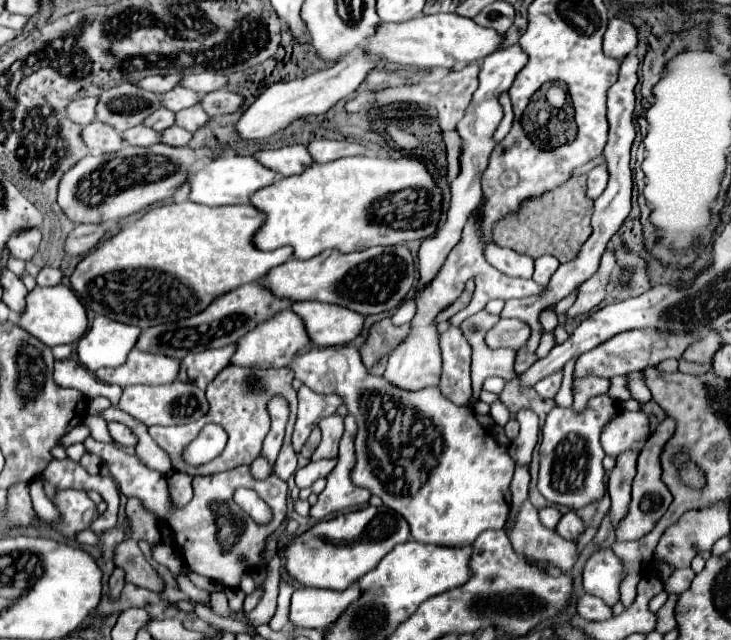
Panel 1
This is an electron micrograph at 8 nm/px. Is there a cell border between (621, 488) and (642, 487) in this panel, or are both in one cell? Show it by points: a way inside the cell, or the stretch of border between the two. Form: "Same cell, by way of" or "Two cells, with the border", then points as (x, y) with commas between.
Two cells, with the border (616, 529), (624, 520), (624, 515), (628, 514), (628, 507), (631, 504), (632, 483), (636, 474), (638, 453)

